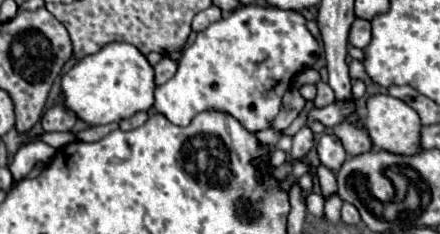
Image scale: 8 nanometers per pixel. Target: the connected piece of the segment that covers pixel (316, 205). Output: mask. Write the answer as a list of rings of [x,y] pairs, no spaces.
[[[311,192],[311,194],[307,196],[307,210],[309,210],[311,214],[315,214],[317,218],[323,218],[323,196]]]

